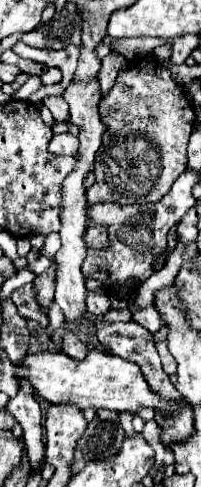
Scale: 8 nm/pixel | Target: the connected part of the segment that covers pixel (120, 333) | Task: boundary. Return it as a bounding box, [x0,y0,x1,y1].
[95,321,179,399]

